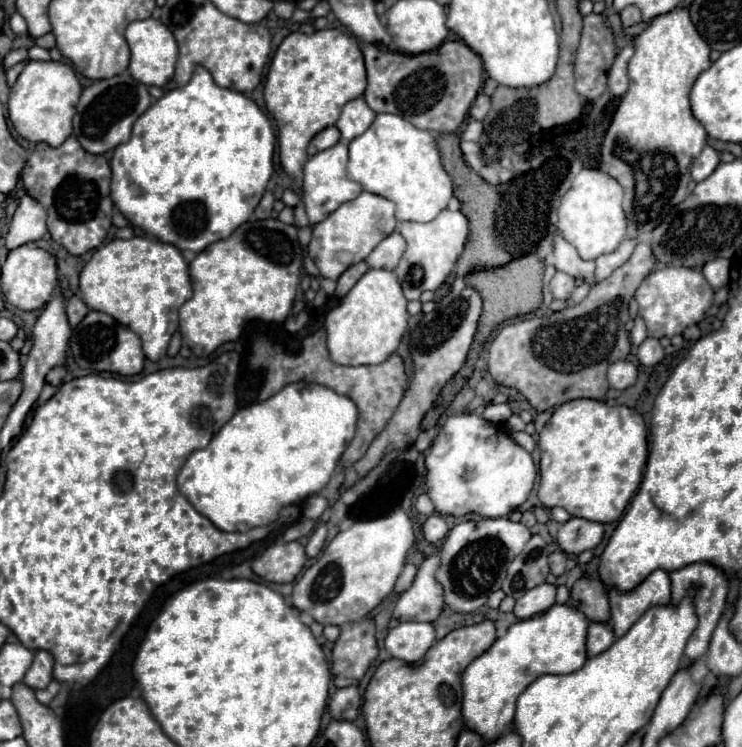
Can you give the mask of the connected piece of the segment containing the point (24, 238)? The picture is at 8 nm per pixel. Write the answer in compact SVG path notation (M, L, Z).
M25 195L19 199L19 207L13 215L9 233L5 237L7 251L13 251L21 245L35 243L47 233L47 213L41 203L37 203L33 197Z

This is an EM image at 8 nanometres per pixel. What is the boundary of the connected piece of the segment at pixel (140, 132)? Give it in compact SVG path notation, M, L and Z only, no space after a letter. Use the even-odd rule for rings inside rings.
M199 65L199 67L195 67L195 73L193 73L191 81L185 87L177 87L177 89L165 93L159 101L155 101L135 121L131 139L127 143L121 143L121 145L115 147L113 159L111 159L111 171L113 171L113 177L111 177L111 199L117 205L117 209L135 227L143 229L145 233L155 235L163 243L175 245L181 251L189 249L189 251L199 253L201 249L205 249L205 245L211 245L213 241L221 241L221 237L229 237L229 233L233 233L233 229L237 229L237 225L243 225L249 219L249 215L255 211L255 207L259 205L259 201L261 201L261 197L265 193L267 181L269 181L269 177L273 173L273 151L275 151L275 131L273 131L273 125L271 125L269 117L249 97L245 97L243 93L237 93L233 89L219 87L213 81L211 73L205 67Z

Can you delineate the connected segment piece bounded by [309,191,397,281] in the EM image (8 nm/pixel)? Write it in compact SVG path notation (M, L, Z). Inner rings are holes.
M363 191L353 201L343 203L325 221L313 225L309 255L315 261L319 275L325 279L337 281L337 277L341 277L341 273L345 273L345 269L363 261L377 247L377 243L395 229L397 221L395 221L393 213L395 213L395 205L389 199Z

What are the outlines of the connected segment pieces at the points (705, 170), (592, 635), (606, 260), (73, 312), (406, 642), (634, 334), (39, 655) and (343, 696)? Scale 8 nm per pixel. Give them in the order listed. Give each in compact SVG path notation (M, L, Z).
M707 145L701 155L693 161L693 167L691 167L691 177L699 183L703 181L705 177L709 177L713 173L713 169L717 169L717 165L721 163L721 157L719 157L719 151L715 151L711 145Z
M591 623L587 633L587 655L595 657L603 653L615 641L615 633L607 623Z
M625 239L619 249L615 253L609 253L609 255L601 255L595 259L595 283L607 279L617 267L621 267L633 253L633 249L637 247L639 241L633 241L633 239Z
M73 295L73 297L67 301L67 317L69 317L71 327L77 327L77 325L83 321L85 313L89 313L89 307L87 307L77 295Z
M399 623L385 637L385 649L407 663L423 659L427 649L435 643L435 629L431 623Z
M635 317L635 327L631 331L631 343L633 345L641 345L641 341L645 341L645 337L647 337L645 321L641 317Z
M37 651L33 665L25 673L23 683L31 689L47 689L47 685L53 681L53 655L47 651Z
M357 685L337 689L337 693L331 697L329 703L329 711L333 719L347 719L347 721L355 721L359 707L361 707L361 695Z

